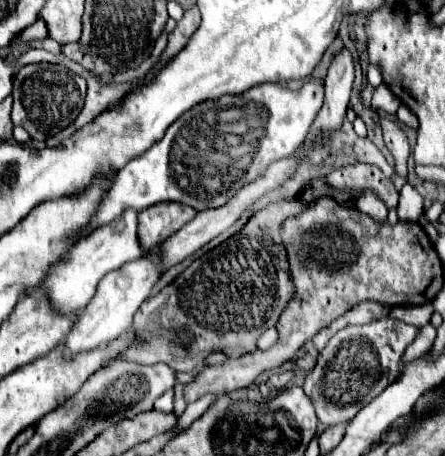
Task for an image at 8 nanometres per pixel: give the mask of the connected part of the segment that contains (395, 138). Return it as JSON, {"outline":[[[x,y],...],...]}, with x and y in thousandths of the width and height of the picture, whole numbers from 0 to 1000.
{"outline":[[[856,261],[861,307],[885,342],[888,379],[915,384],[915,351],[924,327],[910,289],[885,268]]]}

